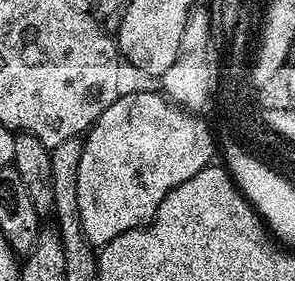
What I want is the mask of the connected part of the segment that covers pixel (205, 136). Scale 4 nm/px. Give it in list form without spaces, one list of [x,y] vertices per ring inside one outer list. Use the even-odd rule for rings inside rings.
[[[124,91],[109,107],[95,119],[94,124],[87,129],[83,140],[83,153],[81,154],[81,166],[77,170],[77,210],[81,210],[81,226],[85,226],[85,234],[89,242],[96,246],[102,246],[113,242],[121,234],[125,234],[134,228],[141,228],[151,223],[159,212],[163,199],[172,192],[181,182],[189,182],[193,174],[197,174],[208,164],[212,163],[217,152],[217,140],[213,135],[213,128],[202,116],[187,111],[186,108],[174,104],[168,100],[162,91],[156,92],[127,92]]]

